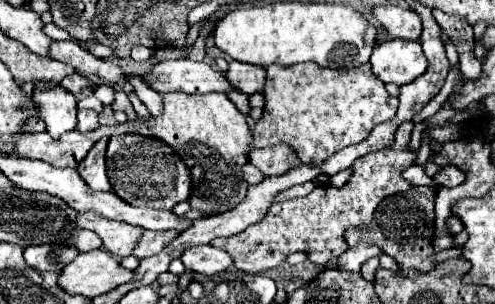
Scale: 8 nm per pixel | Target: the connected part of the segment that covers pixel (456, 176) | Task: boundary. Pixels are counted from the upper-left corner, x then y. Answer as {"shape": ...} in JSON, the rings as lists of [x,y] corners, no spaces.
{"shape":[[[453,165],[449,167],[443,167],[443,171],[435,177],[435,181],[441,185],[441,187],[457,187],[465,181],[465,173]]]}

